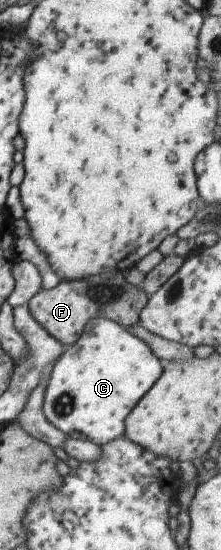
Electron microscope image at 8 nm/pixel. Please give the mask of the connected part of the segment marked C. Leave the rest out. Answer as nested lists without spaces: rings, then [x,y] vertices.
[[[93,318],[86,322],[80,338],[74,344],[62,348],[62,354],[48,370],[42,414],[67,438],[87,440],[100,447],[124,434],[124,418],[154,384],[160,373],[161,361],[140,338],[107,318]]]

